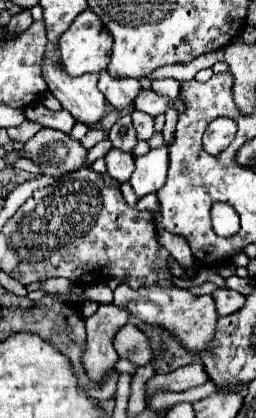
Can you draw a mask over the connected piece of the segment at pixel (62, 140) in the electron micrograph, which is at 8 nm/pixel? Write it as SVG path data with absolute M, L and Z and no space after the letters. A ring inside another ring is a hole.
M41 129L25 143L23 151L31 155L31 161L41 165L43 175L71 173L83 167L87 155L87 149L79 141L55 129Z

